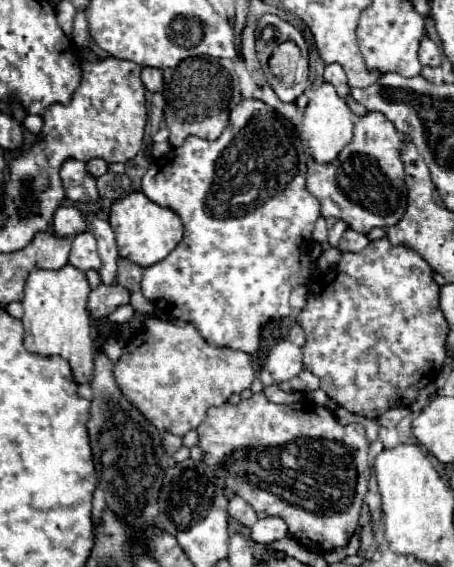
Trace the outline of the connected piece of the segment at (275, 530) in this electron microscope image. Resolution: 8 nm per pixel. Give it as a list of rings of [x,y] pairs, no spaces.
[[[265,517],[265,519],[259,519],[253,527],[251,527],[251,539],[255,543],[273,543],[273,541],[279,541],[283,537],[287,537],[287,525],[281,517]]]

